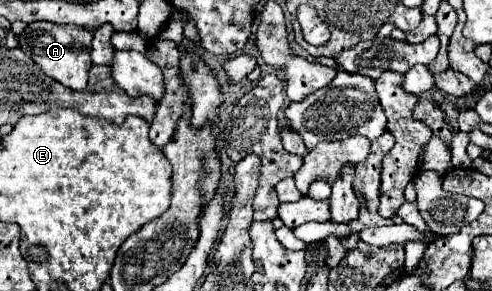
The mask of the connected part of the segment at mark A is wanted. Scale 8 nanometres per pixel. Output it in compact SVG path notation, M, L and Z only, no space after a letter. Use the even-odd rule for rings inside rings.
M35 21L25 27L25 31L17 37L19 49L29 55L43 73L61 85L81 91L87 85L87 73L91 69L91 31L77 25L57 25L49 21Z

